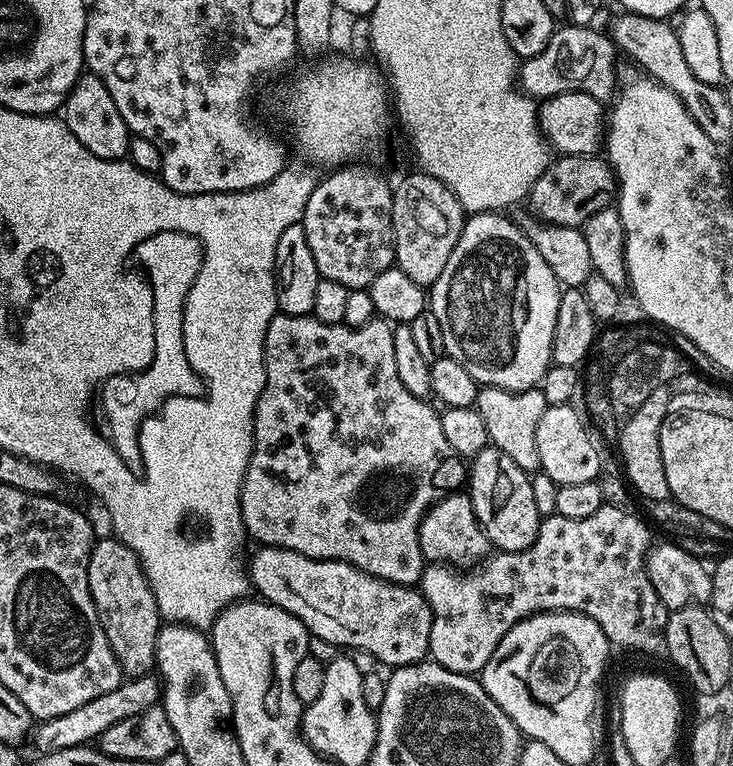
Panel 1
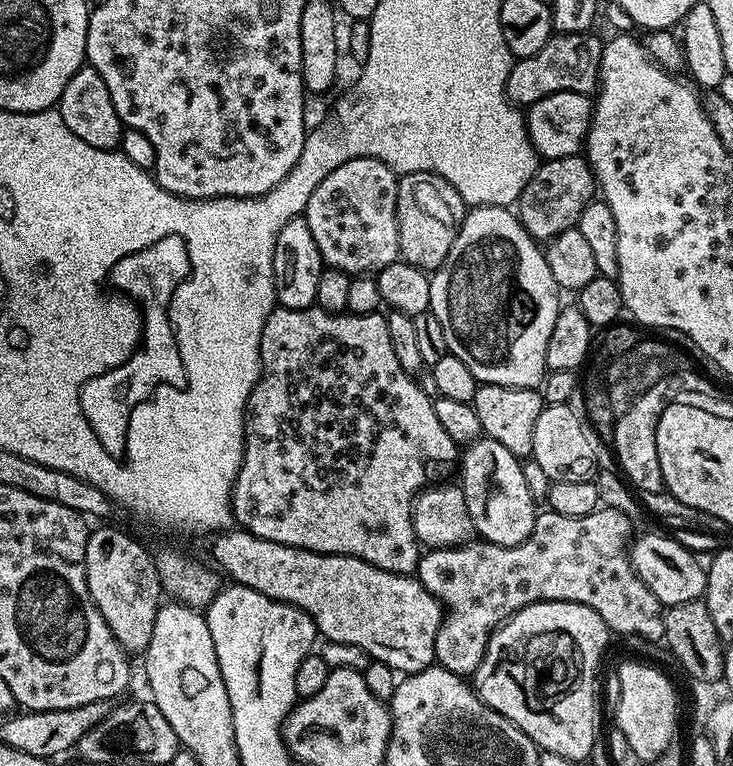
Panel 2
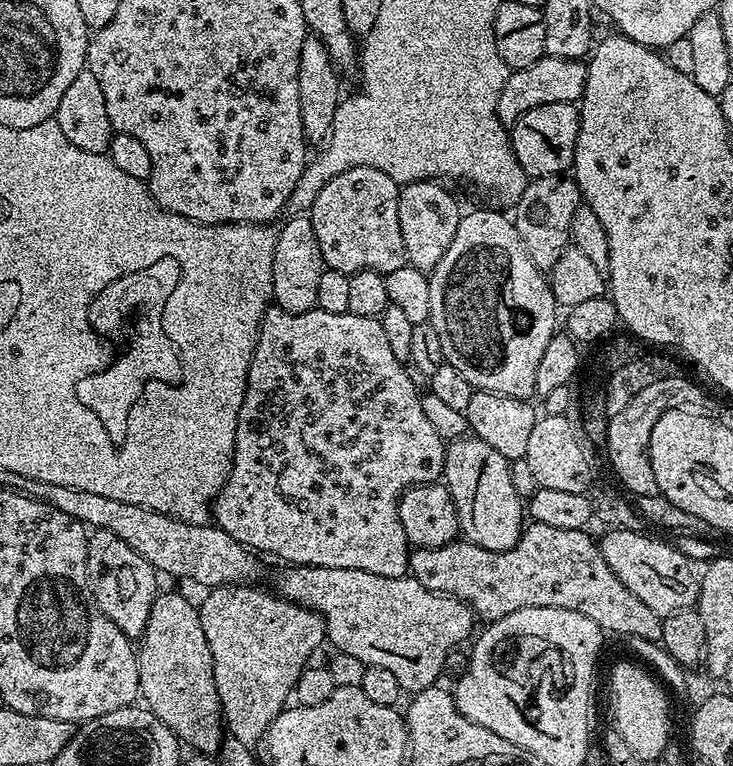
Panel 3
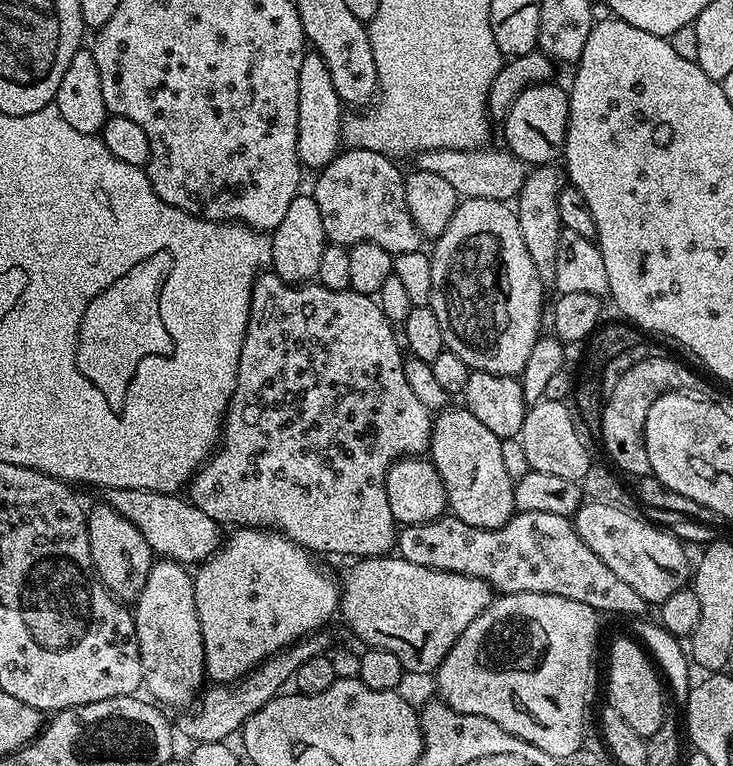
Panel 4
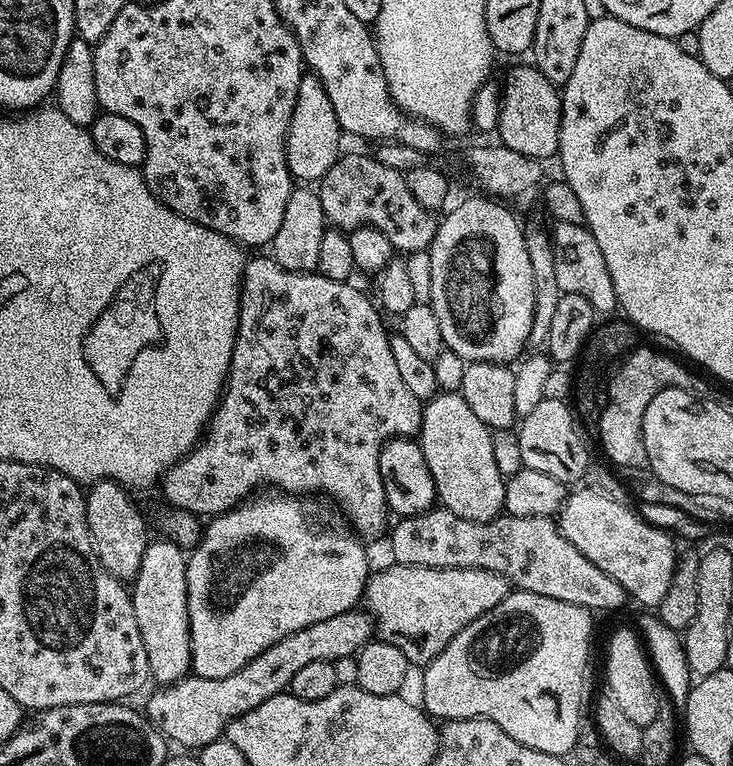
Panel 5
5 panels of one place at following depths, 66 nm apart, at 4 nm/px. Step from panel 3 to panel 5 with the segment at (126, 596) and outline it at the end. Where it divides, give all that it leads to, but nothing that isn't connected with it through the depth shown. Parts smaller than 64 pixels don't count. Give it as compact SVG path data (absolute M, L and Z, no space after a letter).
M97 480L87 489L86 506L87 528L91 532L92 545L98 554L103 568L112 576L125 582L135 579L142 562L142 554L150 543L146 522L136 504L131 500L129 489L116 480Z

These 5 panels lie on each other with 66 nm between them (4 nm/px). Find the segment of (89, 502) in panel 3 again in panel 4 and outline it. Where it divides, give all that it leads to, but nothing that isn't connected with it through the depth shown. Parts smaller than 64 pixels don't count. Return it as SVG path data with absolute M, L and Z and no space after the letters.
M151 487L146 490L109 488L106 502L137 528L157 557L185 566L199 566L209 560L222 543L221 525L216 524L214 518L202 514L202 510L198 510L192 505L192 501L183 495L156 491Z

